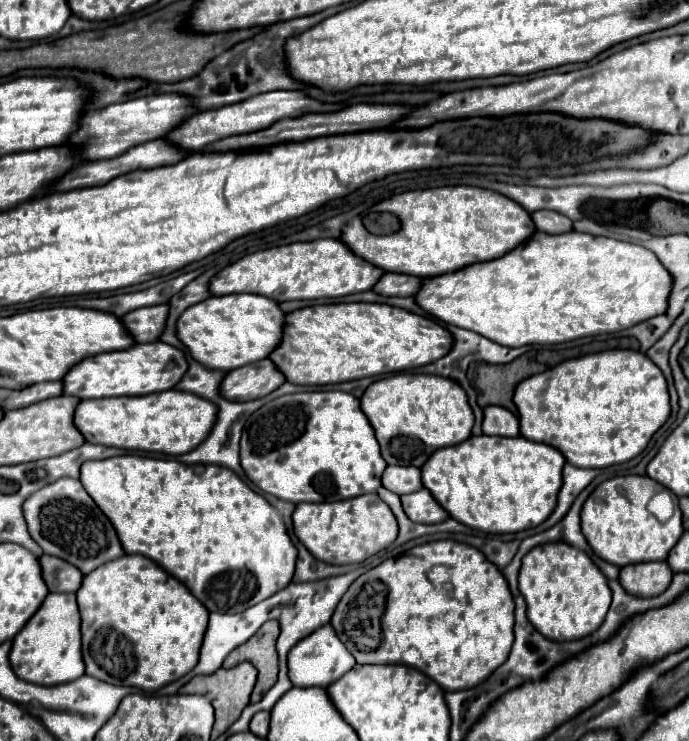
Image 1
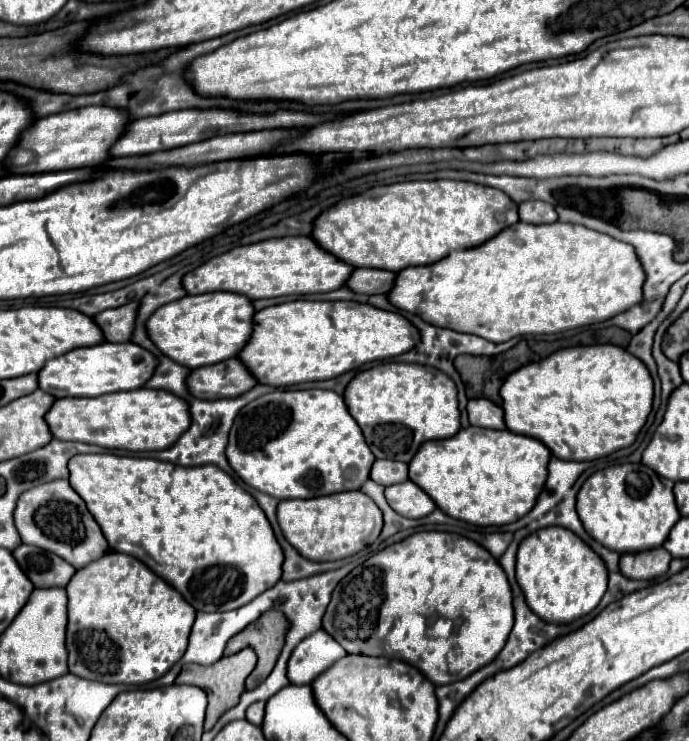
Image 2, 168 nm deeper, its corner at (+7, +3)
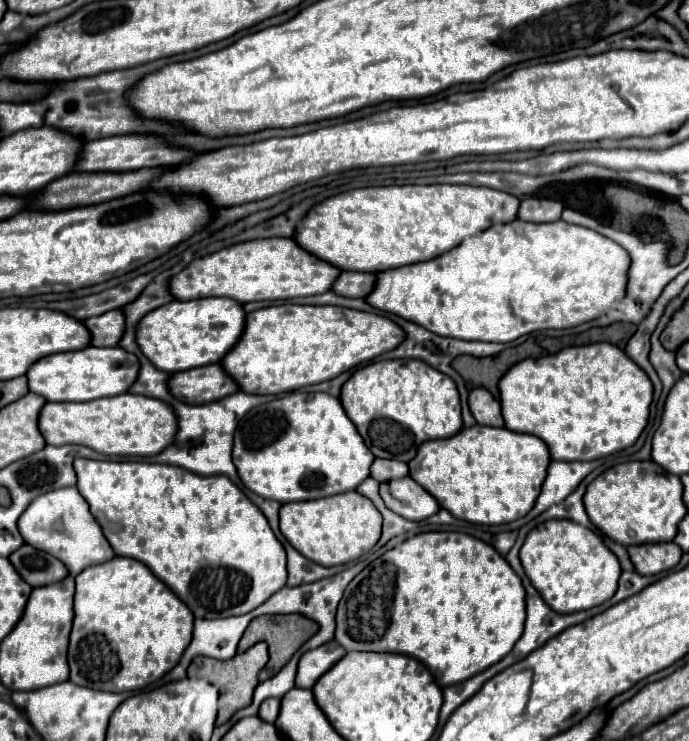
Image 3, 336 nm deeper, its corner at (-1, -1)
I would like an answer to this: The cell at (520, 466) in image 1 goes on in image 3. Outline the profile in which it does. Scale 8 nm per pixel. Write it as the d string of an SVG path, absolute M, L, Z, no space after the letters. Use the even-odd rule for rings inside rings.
M484 425L464 427L448 439L426 441L408 463L410 477L434 495L442 509L480 525L502 525L524 517L534 507L548 465L550 453L542 439Z

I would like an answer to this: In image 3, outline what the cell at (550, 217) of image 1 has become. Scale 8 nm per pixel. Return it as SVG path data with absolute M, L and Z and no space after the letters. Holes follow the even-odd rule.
M528 197L520 201L518 207L518 217L522 221L532 221L532 223L550 223L558 221L562 213L562 203L554 199L540 199L540 197Z

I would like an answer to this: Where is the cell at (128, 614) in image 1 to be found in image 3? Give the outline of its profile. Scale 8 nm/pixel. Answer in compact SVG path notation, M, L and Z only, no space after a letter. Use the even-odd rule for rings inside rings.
M114 557L106 563L98 563L86 567L76 577L76 597L74 597L74 627L70 635L68 649L68 665L70 665L70 681L82 687L98 689L98 691L132 691L142 689L154 681L158 681L164 673L168 673L182 657L184 649L192 641L192 623L194 615L162 581L158 581L150 569L126 557Z

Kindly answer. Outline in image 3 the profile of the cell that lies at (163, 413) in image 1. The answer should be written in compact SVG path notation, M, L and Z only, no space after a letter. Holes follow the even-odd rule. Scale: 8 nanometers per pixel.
M122 393L86 403L46 403L38 415L38 429L48 445L86 445L104 455L148 457L160 453L176 433L174 413L164 401Z

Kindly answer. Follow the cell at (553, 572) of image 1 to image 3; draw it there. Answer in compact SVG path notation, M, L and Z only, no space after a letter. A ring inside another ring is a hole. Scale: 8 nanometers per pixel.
M548 519L536 525L520 549L520 559L528 579L556 613L574 613L608 601L622 573L616 555L602 543L602 537L570 519Z

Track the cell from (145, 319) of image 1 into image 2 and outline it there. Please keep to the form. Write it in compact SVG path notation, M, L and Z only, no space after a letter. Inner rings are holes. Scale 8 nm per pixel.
M138 301L126 303L118 309L106 309L94 317L94 321L104 331L106 341L110 343L126 343L132 339L138 315Z

